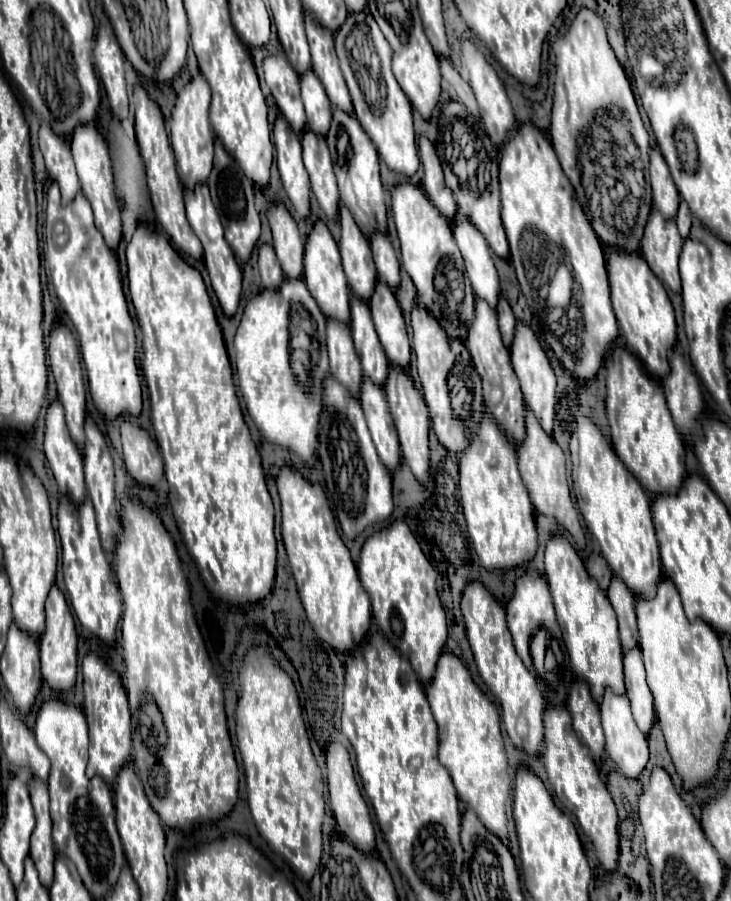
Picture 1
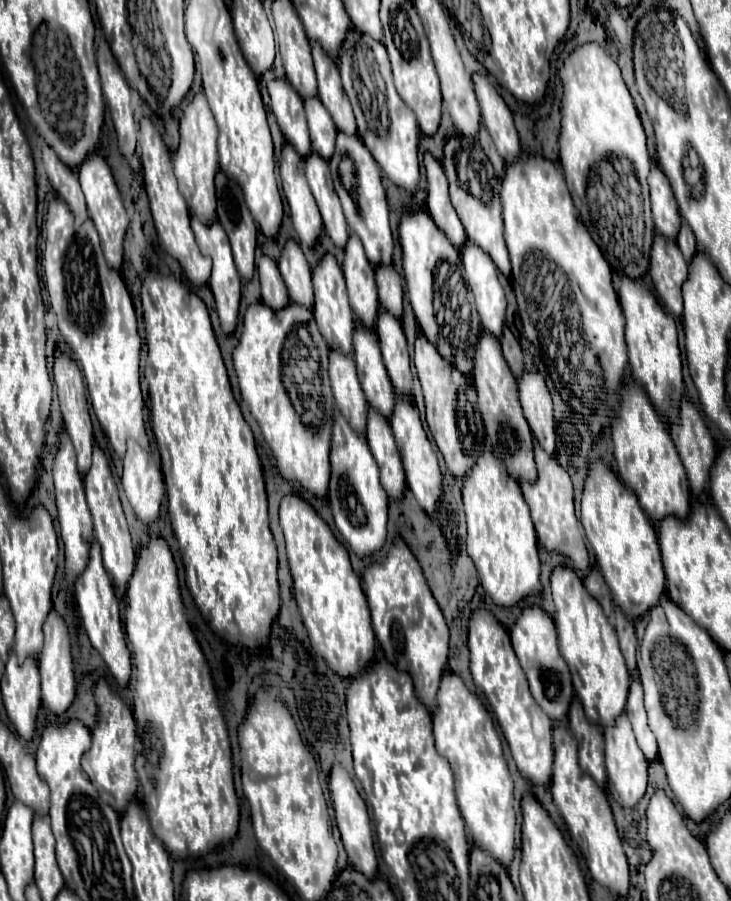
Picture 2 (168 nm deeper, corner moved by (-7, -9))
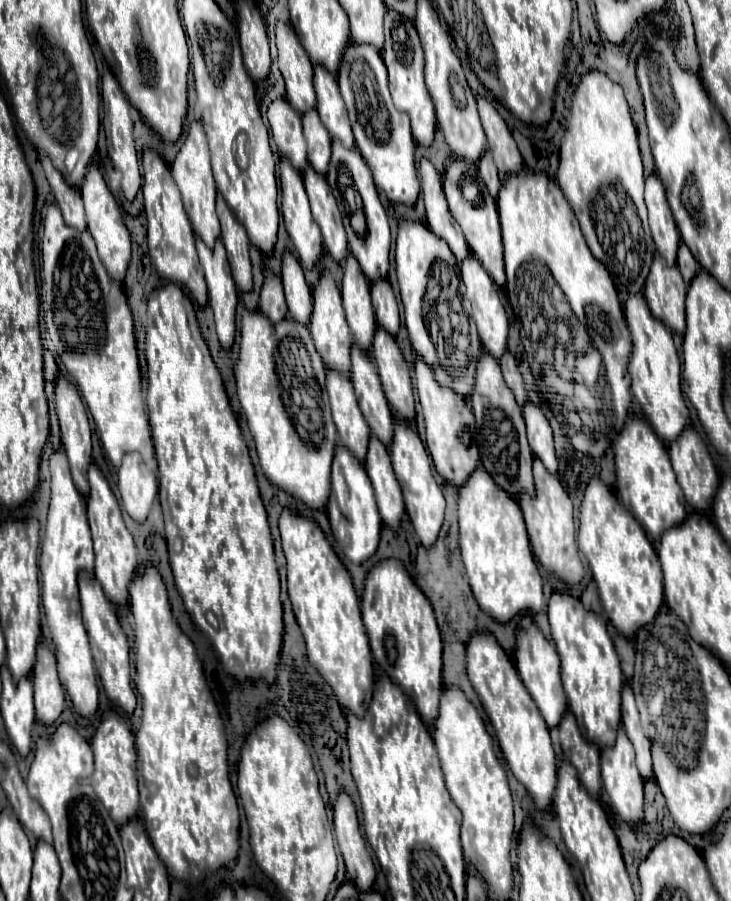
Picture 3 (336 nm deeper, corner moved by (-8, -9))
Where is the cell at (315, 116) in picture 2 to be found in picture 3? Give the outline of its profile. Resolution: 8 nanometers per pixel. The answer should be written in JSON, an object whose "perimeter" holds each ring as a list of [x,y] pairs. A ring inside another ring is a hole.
{"perimeter":[[[310,110],[302,114],[302,128],[304,128],[304,138],[306,138],[306,148],[308,148],[308,164],[318,172],[326,174],[330,166],[330,134],[320,122],[320,116],[316,110]]]}

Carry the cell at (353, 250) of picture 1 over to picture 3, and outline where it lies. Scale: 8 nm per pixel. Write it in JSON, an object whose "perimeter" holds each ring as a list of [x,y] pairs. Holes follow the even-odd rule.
{"perimeter":[[[350,254],[344,262],[344,278],[340,286],[342,304],[346,312],[346,322],[354,336],[354,342],[364,350],[370,352],[372,338],[376,332],[376,316],[370,302],[370,284],[364,278],[356,258]]]}

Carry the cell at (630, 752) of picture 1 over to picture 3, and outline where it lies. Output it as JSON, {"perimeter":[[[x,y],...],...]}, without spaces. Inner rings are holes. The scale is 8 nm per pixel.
{"perimeter":[[[618,730],[616,736],[616,744],[612,748],[604,748],[602,750],[602,758],[600,758],[600,774],[602,774],[602,784],[604,790],[610,798],[610,806],[612,810],[618,814],[618,818],[622,818],[628,826],[636,826],[638,820],[642,818],[642,798],[644,798],[644,780],[638,774],[636,768],[636,760],[634,760],[634,748],[632,742],[628,740],[628,736],[624,734],[624,730]]]}

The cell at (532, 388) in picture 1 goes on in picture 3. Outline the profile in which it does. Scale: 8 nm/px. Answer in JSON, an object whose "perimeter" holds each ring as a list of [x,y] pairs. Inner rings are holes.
{"perimeter":[[[528,402],[524,406],[524,420],[526,420],[526,434],[528,434],[528,444],[534,452],[536,458],[542,460],[544,468],[550,474],[556,474],[558,470],[558,460],[554,454],[554,442],[552,442],[552,430],[538,406]]]}

